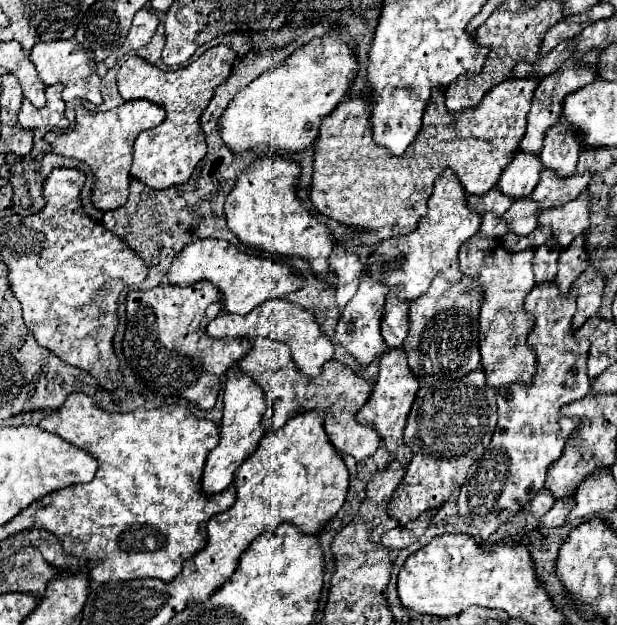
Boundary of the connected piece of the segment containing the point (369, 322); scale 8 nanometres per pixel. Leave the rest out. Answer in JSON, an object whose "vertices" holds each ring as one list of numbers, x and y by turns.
{"vertices":[[362,277,360,285,358,285,358,291,356,295,348,301,348,305,344,307,342,311,342,317,338,321,338,327,336,327,336,341,340,345,346,347,346,351,350,351,354,355,354,359,366,367,370,365,378,355,382,355,386,351,386,345,384,345,384,339,380,335,380,319,382,319,382,313,384,313,384,299,388,295,388,287,380,285,378,281,370,279,370,277]]}

